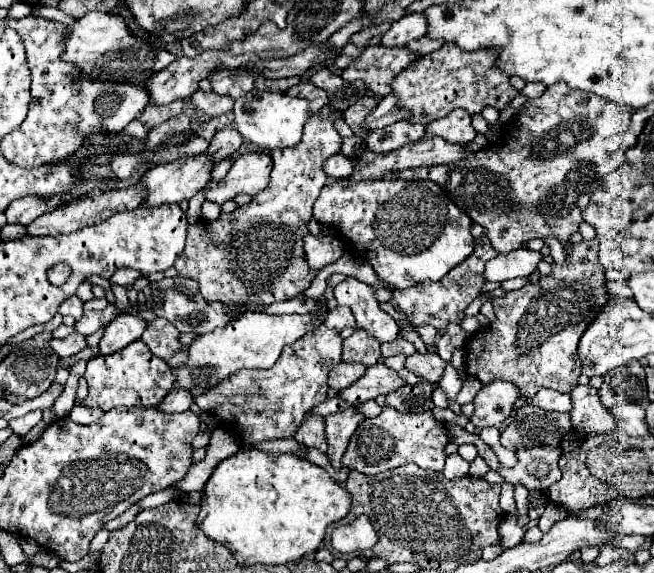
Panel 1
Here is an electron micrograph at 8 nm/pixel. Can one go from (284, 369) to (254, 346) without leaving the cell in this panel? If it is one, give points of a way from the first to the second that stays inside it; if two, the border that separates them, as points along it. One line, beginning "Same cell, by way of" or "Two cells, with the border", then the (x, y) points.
Two cells, with the border (229, 377), (242, 369), (269, 369), (273, 367), (278, 362), (282, 349), (305, 335)

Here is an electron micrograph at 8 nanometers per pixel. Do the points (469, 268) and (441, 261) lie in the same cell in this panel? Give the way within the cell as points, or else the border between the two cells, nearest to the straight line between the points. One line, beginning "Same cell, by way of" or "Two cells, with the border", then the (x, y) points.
Two cells, with the border (395, 289), (407, 289), (416, 285), (416, 283), (427, 280), (439, 281), (448, 271), (457, 267), (464, 259), (472, 255), (475, 240)

